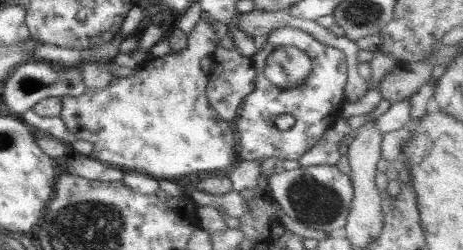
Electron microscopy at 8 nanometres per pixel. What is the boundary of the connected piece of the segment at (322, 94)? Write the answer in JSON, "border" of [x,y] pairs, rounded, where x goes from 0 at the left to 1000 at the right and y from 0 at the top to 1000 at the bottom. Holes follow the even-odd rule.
{"border":[[[613,104],[581,128],[572,180],[564,188],[564,204],[542,220],[542,236],[553,284],[551,356],[529,388],[512,472],[501,488],[512,524],[516,640],[568,644],[600,628],[598,644],[607,652],[622,636],[646,636],[698,548],[724,472],[737,464],[741,416],[747,408],[747,224],[732,196],[702,180],[652,116]],[[607,452],[624,452],[639,476],[624,520],[603,520],[594,500],[594,468]]]}

